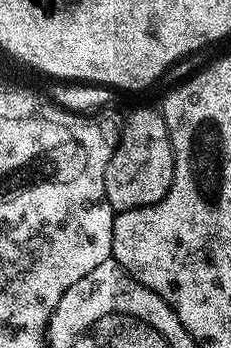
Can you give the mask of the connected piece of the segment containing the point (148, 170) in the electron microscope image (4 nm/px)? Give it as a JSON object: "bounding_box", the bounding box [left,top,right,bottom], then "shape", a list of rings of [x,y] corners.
{"bounding_box":[105,107,173,212],"shape":[[[141,107],[124,120],[121,139],[113,150],[111,161],[105,170],[107,201],[114,212],[130,211],[158,203],[169,192],[173,180],[173,146],[169,130],[160,110]]]}

